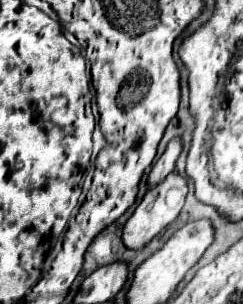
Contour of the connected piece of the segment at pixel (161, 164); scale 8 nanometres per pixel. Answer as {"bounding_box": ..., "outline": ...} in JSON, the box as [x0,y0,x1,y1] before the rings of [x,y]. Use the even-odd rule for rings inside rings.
{"bounding_box":[148,139,182,189],"outline":[[[172,139],[164,151],[164,155],[154,163],[150,175],[148,175],[148,189],[156,187],[160,181],[164,181],[172,171],[174,171],[174,163],[178,159],[182,151],[182,141],[180,139]]]}

